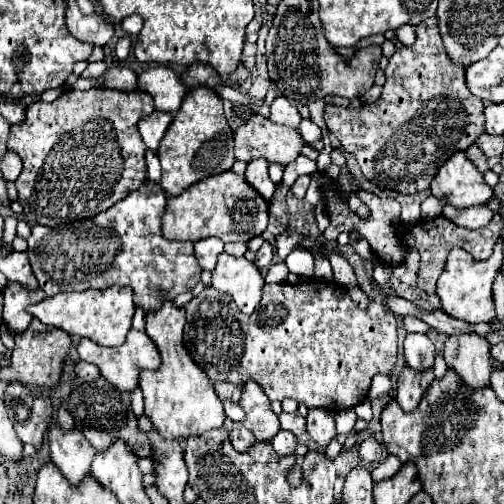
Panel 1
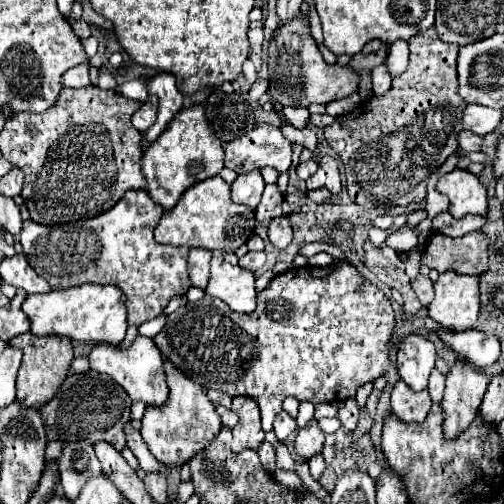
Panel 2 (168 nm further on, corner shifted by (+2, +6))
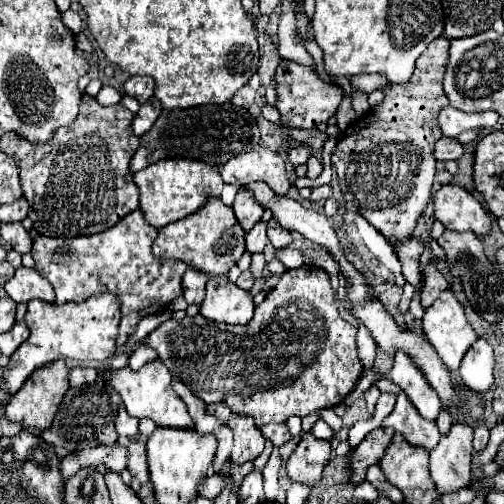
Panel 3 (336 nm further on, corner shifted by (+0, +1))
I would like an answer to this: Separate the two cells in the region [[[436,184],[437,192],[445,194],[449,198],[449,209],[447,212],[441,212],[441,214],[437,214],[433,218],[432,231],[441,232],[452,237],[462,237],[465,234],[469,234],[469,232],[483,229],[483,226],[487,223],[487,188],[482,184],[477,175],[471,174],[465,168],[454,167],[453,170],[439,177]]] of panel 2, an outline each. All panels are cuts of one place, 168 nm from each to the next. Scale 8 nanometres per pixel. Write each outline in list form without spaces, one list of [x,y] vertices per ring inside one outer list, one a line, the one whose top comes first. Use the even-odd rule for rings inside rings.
[[[454,167],[439,177],[437,192],[449,198],[448,212],[455,218],[467,214],[486,217],[488,211],[487,188],[479,177],[465,168]]]
[[[445,211],[437,214],[432,222],[432,231],[452,237],[462,237],[469,232],[483,229],[487,223],[487,218],[478,214],[467,214],[461,218],[455,218],[448,211]]]

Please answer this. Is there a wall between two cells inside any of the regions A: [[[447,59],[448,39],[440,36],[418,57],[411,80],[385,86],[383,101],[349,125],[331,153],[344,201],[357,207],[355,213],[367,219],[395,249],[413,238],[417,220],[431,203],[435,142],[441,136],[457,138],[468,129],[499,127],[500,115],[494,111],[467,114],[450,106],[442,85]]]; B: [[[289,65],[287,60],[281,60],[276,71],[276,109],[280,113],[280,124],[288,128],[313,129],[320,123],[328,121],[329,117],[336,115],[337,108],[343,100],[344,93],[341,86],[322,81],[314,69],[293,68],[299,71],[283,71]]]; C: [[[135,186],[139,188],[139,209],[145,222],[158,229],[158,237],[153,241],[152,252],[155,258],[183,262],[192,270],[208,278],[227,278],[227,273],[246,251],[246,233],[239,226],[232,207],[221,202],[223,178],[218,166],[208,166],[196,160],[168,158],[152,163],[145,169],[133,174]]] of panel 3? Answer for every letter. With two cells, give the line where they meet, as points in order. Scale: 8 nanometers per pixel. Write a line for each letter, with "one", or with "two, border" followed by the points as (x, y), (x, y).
A: two, border (449, 106), (445, 106), (435, 117), (442, 135)
B: one
C: two, border (219, 199), (212, 197), (197, 211), (158, 229)

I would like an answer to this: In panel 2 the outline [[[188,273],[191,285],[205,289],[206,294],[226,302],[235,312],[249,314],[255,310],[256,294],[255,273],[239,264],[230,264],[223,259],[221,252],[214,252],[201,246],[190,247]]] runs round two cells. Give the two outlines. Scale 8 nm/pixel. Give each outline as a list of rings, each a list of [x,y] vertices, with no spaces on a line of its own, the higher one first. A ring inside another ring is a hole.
[[[201,246],[190,247],[188,273],[191,285],[205,289],[210,276],[210,263],[214,251]]]
[[[214,252],[210,263],[210,276],[205,292],[214,298],[219,298],[226,302],[229,308],[235,312],[249,314],[255,310],[256,294],[255,273],[239,264],[230,264],[223,259],[221,252]]]

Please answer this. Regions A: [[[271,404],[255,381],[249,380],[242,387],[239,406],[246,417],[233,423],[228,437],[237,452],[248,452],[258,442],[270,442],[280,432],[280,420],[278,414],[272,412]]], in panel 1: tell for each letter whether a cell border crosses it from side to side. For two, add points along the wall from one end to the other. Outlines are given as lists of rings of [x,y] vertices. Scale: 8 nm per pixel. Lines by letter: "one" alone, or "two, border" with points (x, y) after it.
A: one

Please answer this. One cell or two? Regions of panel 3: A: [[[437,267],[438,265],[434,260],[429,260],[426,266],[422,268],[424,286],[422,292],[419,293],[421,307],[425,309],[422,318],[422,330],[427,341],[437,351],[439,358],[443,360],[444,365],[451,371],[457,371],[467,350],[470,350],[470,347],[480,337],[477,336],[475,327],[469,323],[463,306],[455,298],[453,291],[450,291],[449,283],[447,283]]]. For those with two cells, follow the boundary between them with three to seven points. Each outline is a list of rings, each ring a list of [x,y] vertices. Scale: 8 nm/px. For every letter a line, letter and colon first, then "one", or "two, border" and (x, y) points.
A: two, border (449, 288), (447, 287), (425, 310)

